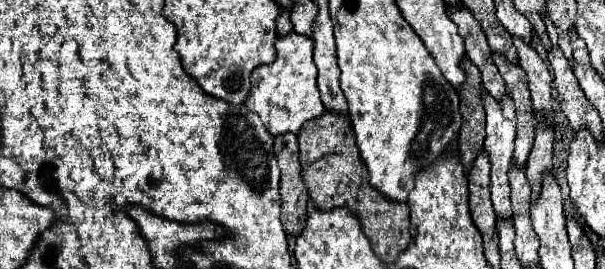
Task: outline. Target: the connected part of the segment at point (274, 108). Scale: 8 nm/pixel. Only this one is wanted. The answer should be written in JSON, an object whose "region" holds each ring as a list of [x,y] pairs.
{"region":[[[296,32],[276,40],[278,56],[272,64],[258,66],[252,72],[252,90],[246,98],[246,108],[256,112],[272,136],[286,132],[298,134],[304,122],[324,114],[324,104],[316,88],[316,66],[312,62],[312,40]]]}

